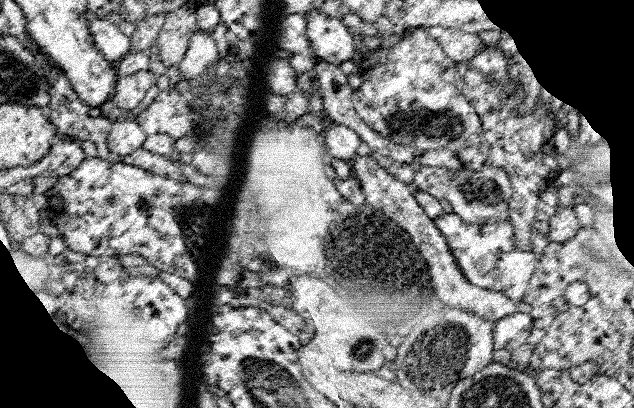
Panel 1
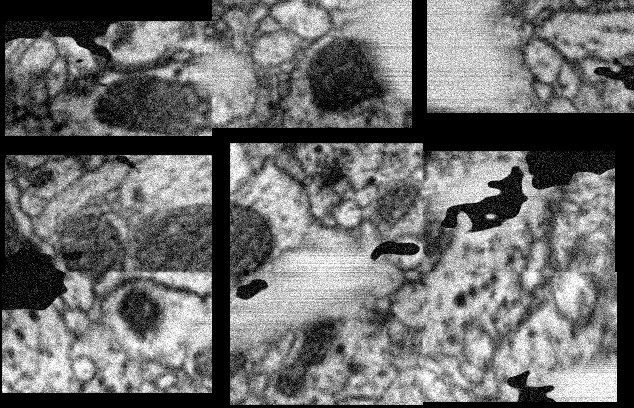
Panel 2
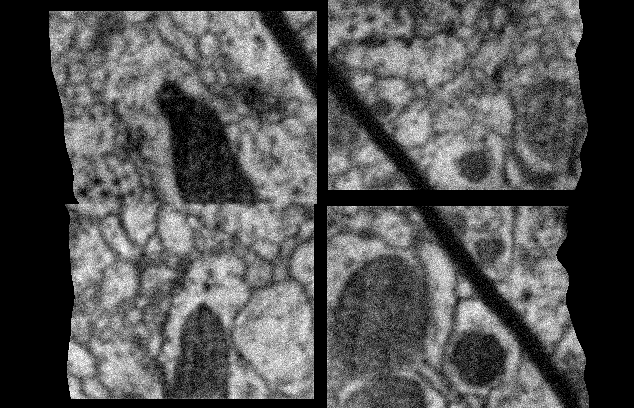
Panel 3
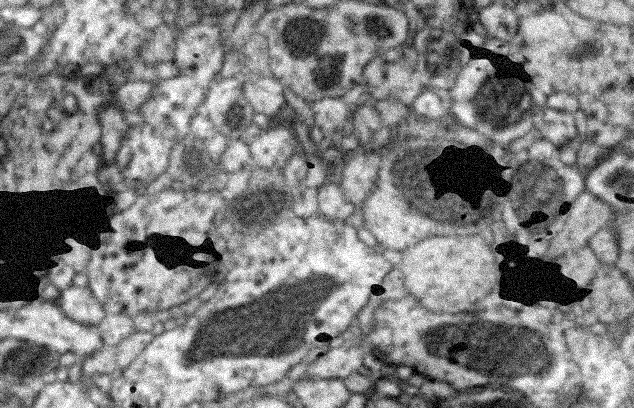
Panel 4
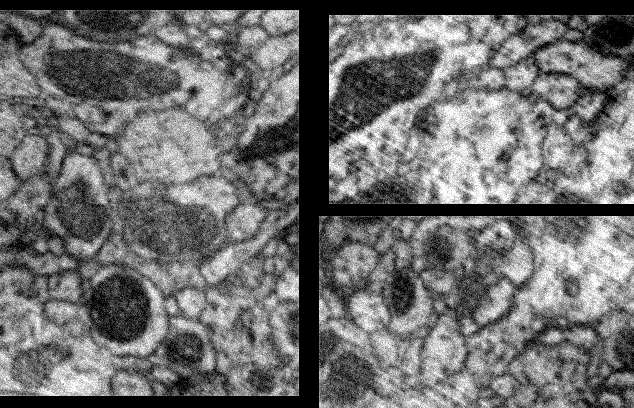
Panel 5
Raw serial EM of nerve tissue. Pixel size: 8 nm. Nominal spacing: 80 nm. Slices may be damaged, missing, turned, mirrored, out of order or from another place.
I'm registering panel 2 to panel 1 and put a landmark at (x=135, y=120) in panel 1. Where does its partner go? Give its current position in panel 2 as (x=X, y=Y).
(x=517, y=48)

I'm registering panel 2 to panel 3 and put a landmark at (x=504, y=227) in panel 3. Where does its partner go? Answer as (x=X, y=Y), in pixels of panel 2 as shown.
(x=309, y=396)

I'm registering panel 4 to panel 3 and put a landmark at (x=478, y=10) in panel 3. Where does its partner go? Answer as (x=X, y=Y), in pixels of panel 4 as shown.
(x=153, y=13)

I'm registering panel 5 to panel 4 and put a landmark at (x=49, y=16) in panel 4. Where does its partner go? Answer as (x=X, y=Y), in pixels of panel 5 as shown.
(x=602, y=383)

